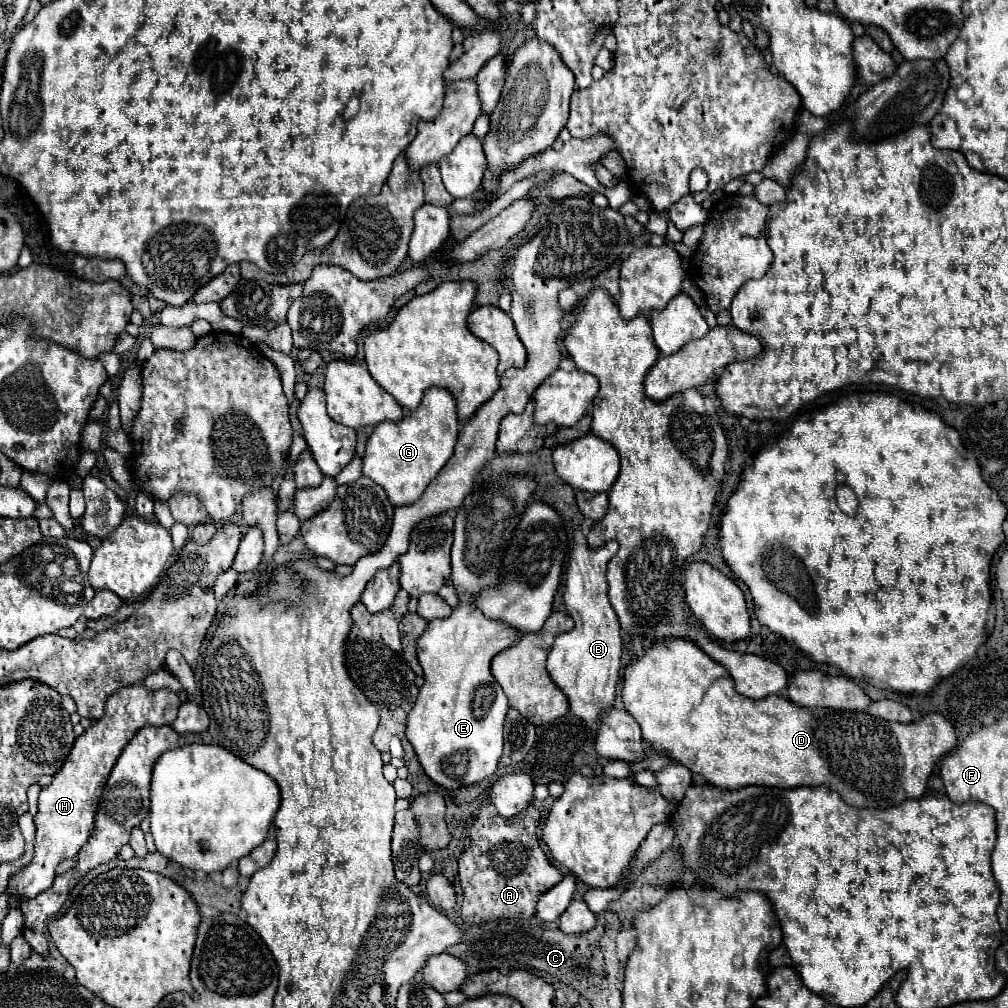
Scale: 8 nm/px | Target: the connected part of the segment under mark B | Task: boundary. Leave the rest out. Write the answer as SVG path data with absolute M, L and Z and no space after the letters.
M581 528L573 532L573 548L565 570L565 592L563 602L567 606L567 614L573 618L573 630L559 634L553 642L553 648L547 658L547 670L555 684L569 698L571 712L585 720L585 724L597 730L599 714L605 708L613 706L615 686L619 682L621 670L621 626L615 610L607 598L607 580L605 570L607 562L617 554L617 542L611 540L599 548L591 548Z

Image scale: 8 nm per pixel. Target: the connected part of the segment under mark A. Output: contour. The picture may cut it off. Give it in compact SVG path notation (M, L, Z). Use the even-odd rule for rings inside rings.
M491 804L479 810L469 832L471 844L459 858L459 884L463 888L461 914L467 924L531 918L539 898L561 882L563 874L547 860L537 838L539 820L541 814L533 804L527 804L511 818L503 818Z

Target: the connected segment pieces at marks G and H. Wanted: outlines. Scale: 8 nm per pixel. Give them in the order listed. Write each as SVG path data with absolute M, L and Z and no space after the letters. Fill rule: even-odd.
M431 386L421 404L407 412L399 422L381 422L367 440L367 450L363 456L363 474L375 484L383 486L393 506L413 504L421 498L429 482L439 474L439 470L453 456L459 434L457 402L449 390Z
M143 684L121 688L107 698L103 718L93 722L81 736L77 736L63 768L53 776L53 782L41 790L39 812L35 816L35 826L37 826L35 856L23 870L19 870L9 880L9 892L11 892L9 904L13 904L15 896L23 900L23 898L33 898L39 892L45 892L53 884L55 868L65 858L79 854L79 850L83 848L83 844L91 834L93 814L97 810L101 790L123 746L145 724L153 724L153 726L171 724L177 716L179 704L181 704L179 696L169 688L161 688L153 692L153 690L147 690Z

